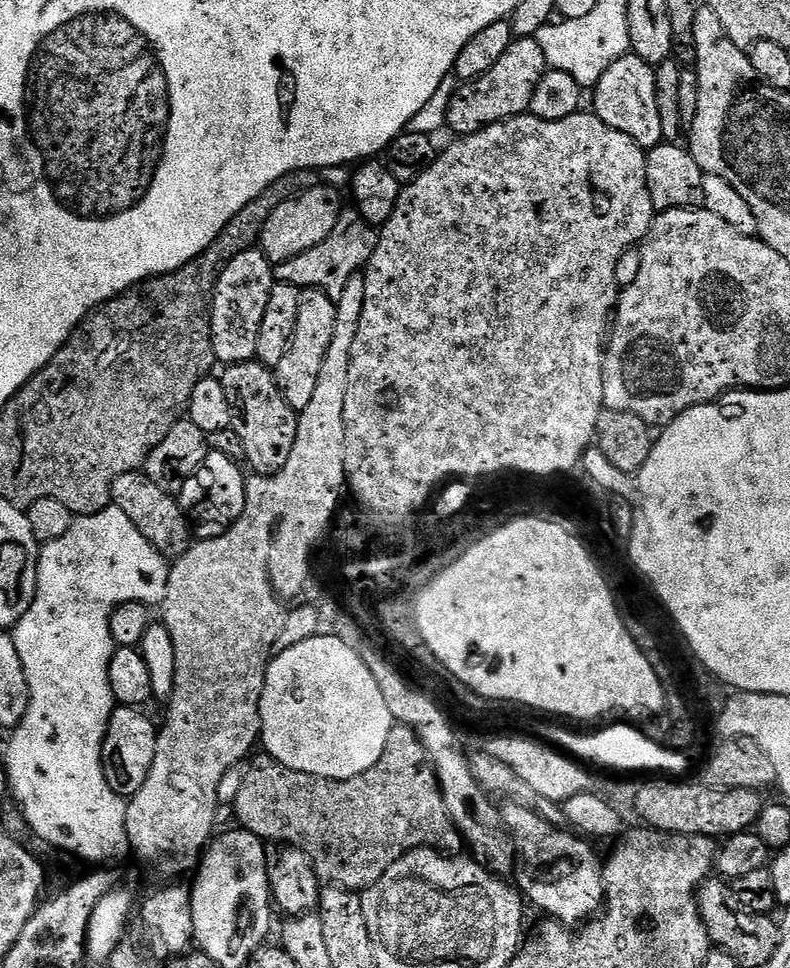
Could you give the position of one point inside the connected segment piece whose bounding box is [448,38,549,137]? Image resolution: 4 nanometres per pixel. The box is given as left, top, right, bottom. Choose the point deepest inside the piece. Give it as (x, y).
(505, 90)

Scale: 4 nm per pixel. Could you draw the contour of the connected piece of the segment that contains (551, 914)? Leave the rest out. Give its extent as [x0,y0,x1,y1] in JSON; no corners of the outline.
[500,802,604,926]

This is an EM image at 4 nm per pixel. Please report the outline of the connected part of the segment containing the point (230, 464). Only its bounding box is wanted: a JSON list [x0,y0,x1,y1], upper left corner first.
[179,451,248,540]

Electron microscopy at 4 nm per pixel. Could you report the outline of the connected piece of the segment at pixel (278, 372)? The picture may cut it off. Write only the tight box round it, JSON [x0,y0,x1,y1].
[274,288,338,413]

